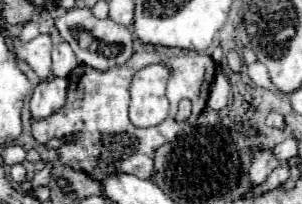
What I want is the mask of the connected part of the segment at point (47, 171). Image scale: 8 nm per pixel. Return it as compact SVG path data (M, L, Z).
M45 162L45 168L41 172L35 172L35 176L33 176L33 188L37 188L39 184L49 184L51 180L53 180L51 162Z

